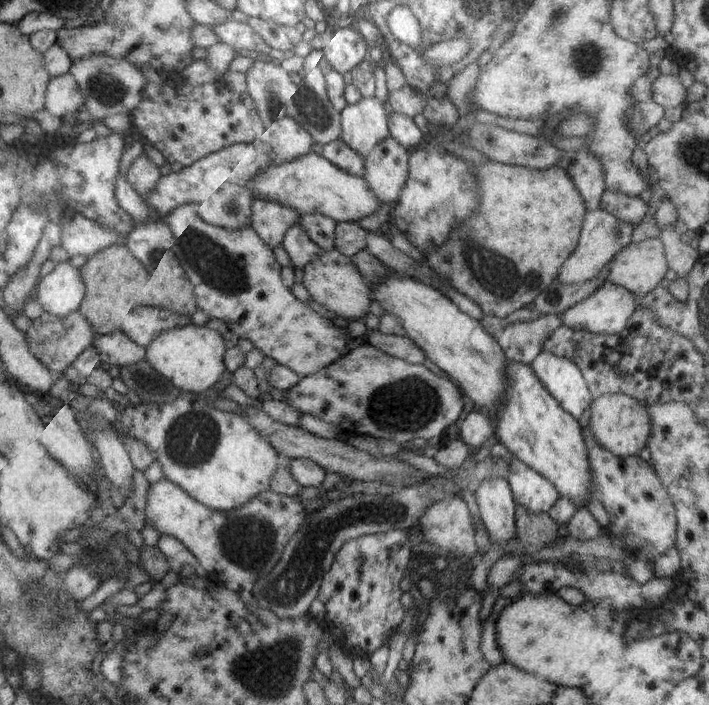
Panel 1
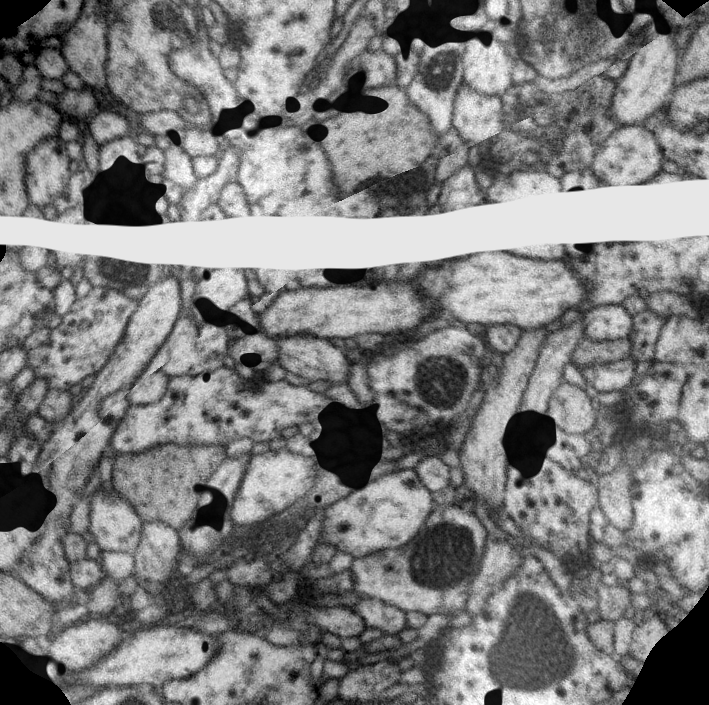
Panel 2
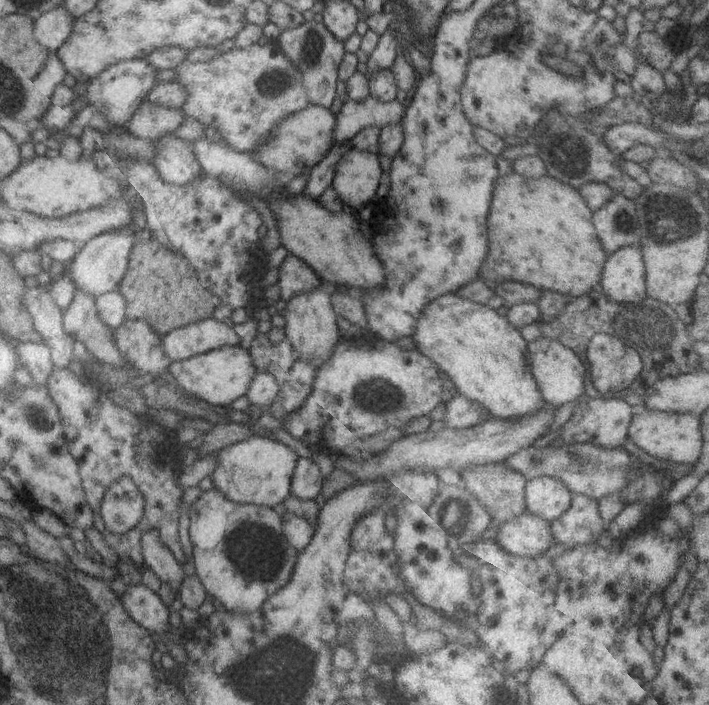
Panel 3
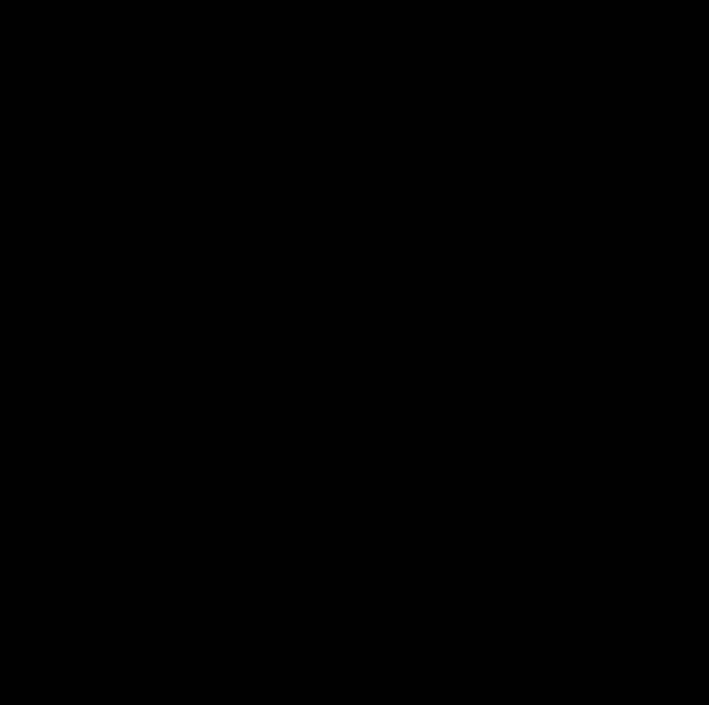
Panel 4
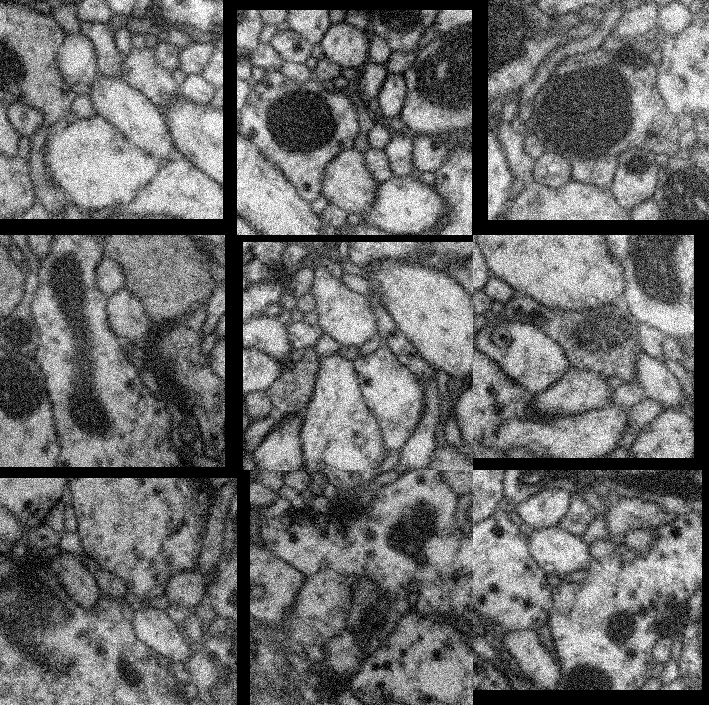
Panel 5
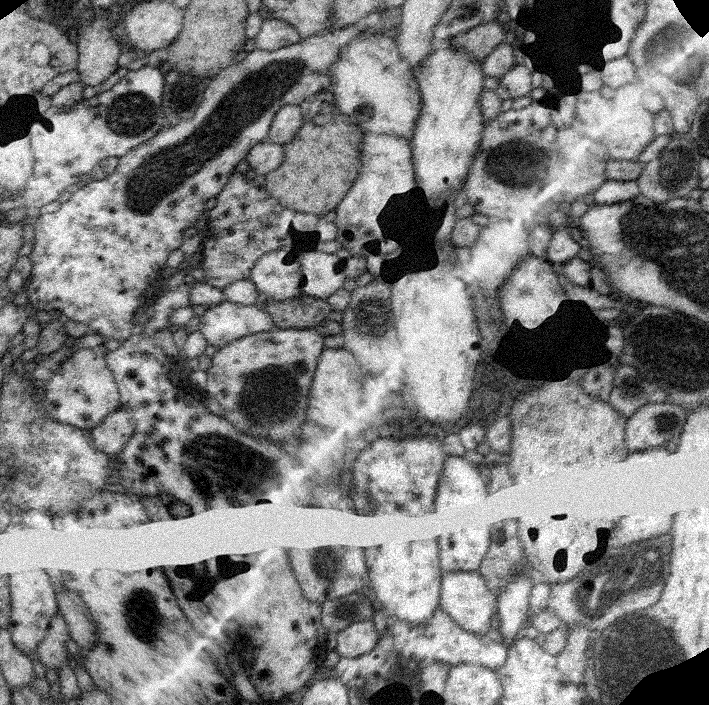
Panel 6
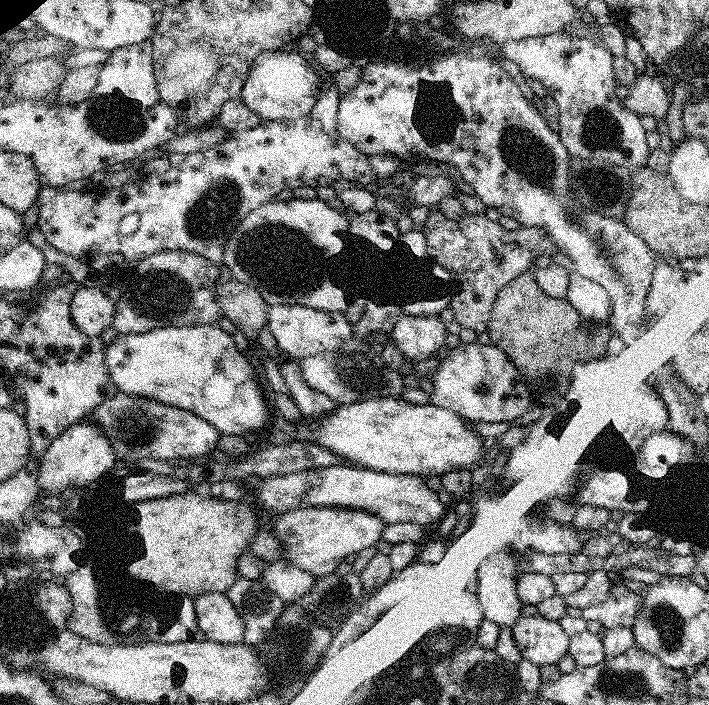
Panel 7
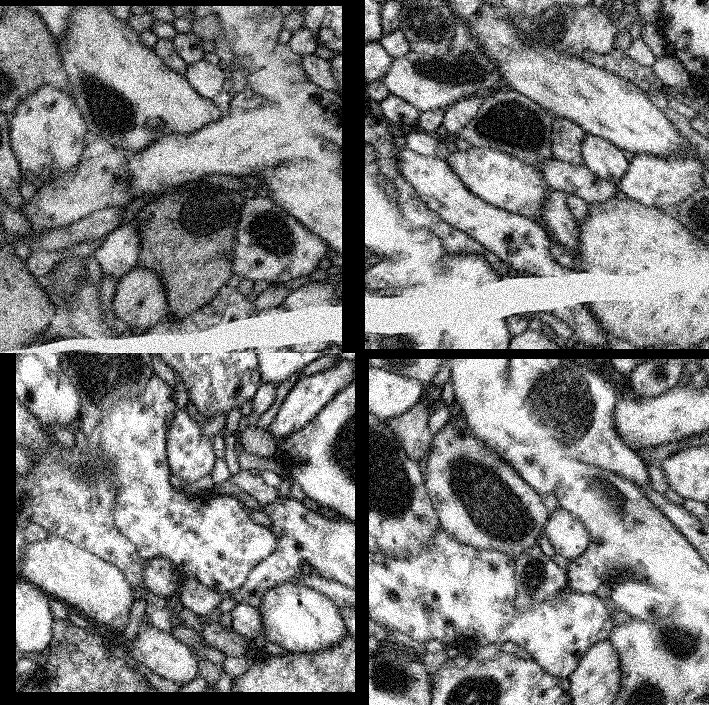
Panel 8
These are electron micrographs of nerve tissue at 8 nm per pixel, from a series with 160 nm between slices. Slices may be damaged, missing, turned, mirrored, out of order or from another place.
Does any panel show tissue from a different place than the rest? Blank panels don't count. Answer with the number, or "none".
none

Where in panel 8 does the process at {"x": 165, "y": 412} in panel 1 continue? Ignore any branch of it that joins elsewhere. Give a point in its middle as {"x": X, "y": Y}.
{"x": 306, "y": 399}

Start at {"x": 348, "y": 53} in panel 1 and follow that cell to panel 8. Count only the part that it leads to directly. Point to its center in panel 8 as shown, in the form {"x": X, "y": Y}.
{"x": 332, "y": 20}

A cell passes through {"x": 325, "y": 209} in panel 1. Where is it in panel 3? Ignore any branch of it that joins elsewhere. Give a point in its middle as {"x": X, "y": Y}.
{"x": 356, "y": 178}

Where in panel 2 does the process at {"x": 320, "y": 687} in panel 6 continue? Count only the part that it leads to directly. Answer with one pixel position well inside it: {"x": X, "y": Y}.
{"x": 618, "y": 375}

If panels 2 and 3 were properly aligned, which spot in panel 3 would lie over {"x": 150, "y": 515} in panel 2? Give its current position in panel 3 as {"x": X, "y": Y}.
{"x": 117, "y": 301}

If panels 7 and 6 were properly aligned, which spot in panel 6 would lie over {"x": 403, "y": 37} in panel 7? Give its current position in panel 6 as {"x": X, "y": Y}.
{"x": 29, "y": 292}

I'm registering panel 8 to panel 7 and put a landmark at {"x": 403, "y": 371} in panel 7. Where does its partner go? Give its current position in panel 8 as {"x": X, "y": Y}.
{"x": 320, "y": 283}

